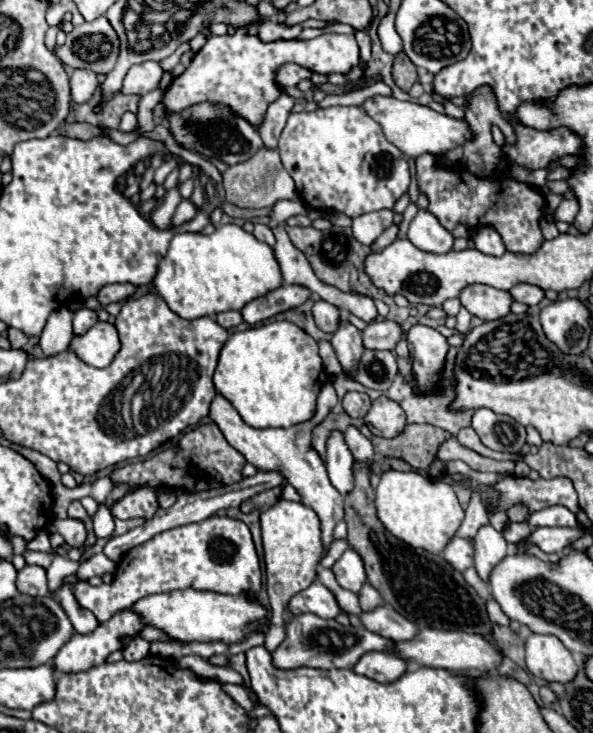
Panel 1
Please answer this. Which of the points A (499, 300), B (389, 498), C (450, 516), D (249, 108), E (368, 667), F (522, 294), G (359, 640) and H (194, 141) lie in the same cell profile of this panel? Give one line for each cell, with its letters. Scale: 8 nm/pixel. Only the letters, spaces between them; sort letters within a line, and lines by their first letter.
A
B C
D
E
F
G
H

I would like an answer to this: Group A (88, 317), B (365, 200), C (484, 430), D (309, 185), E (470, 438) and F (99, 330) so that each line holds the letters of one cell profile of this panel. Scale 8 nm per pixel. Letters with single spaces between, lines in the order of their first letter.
A
B D
C
E
F

